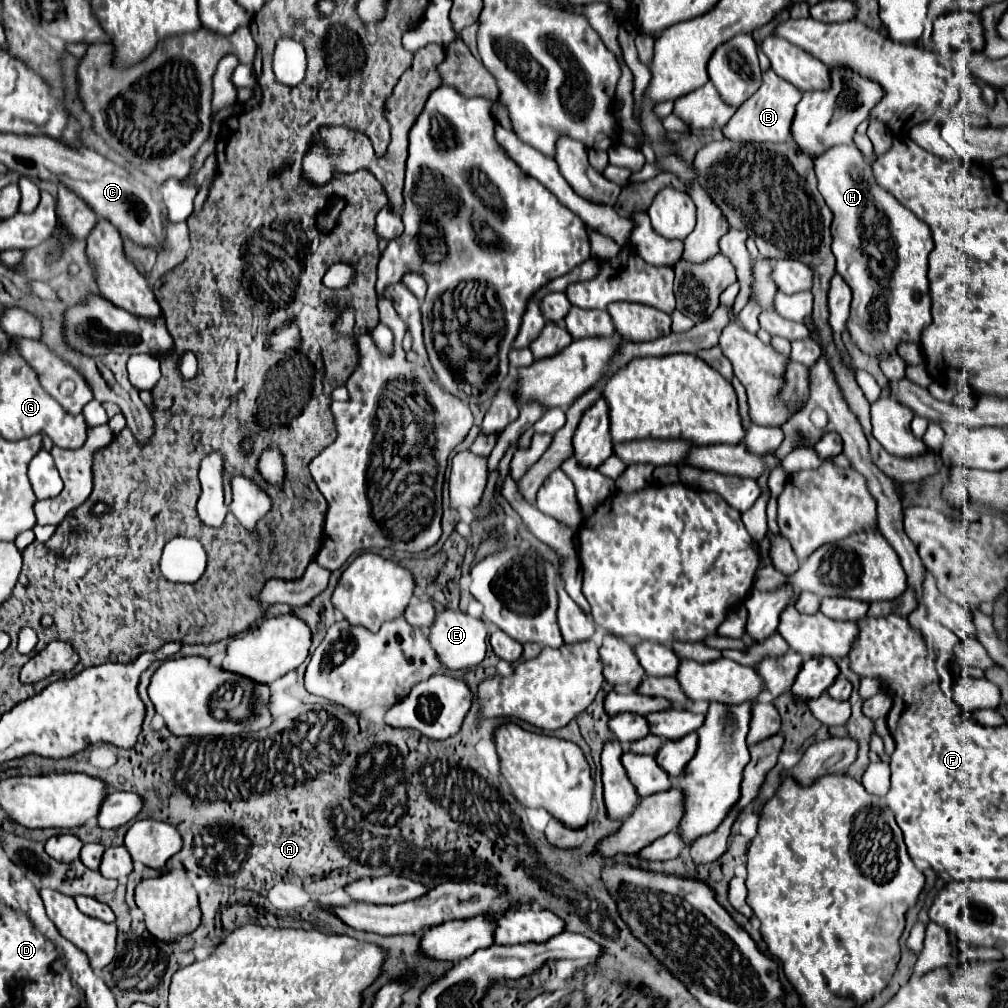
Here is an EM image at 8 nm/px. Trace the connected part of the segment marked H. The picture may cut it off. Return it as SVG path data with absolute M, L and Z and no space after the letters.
M836 145L826 149L822 157L814 157L818 189L834 213L832 223L832 251L836 255L836 271L852 289L852 311L846 323L854 343L876 357L894 353L902 341L920 343L920 331L932 321L930 317L930 281L928 281L928 255L934 249L930 229L920 223L904 205L900 205L888 191L876 185L870 163L864 159L856 145Z

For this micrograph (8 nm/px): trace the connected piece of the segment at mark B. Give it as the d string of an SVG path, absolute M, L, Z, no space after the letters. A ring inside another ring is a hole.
M768 69L762 77L760 89L744 101L744 105L738 107L734 117L728 121L728 125L722 127L722 133L730 141L770 141L770 143L784 143L790 137L792 129L792 117L796 115L796 105L802 99L802 91L778 77L772 69Z

